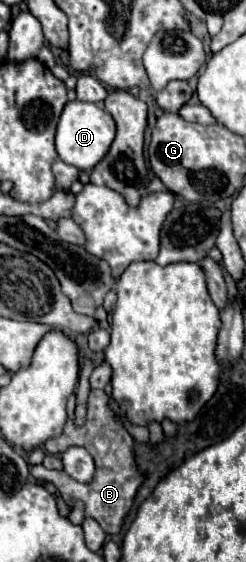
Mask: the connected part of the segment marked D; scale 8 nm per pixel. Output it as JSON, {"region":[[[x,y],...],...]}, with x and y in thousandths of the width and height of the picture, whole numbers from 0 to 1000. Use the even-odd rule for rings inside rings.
{"region":[[[293,178],[293,181],[268,181],[252,206],[236,214],[228,270],[252,288],[276,288],[285,295],[309,295],[317,302],[366,306],[423,281],[463,242],[472,242],[472,221],[431,196],[415,196],[398,185]]]}

